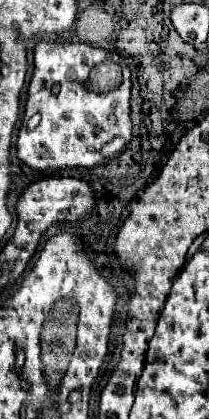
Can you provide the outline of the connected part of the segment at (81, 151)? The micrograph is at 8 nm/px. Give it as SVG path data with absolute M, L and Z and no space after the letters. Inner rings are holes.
M41 41L35 47L35 71L33 79L29 83L27 91L27 103L25 103L25 115L23 115L23 125L19 129L19 139L17 139L17 155L23 163L27 163L33 169L45 171L45 169L71 169L71 167L87 167L93 169L97 167L103 157L101 149L105 143L109 143L115 137L131 139L133 137L133 123L131 123L131 69L129 65L121 59L119 53L111 53L99 47L93 47L89 43L49 43ZM105 61L117 61L123 69L123 83L109 93L93 93L87 89L87 79L91 69ZM33 113L41 113L41 123L35 129L27 129L27 121Z

